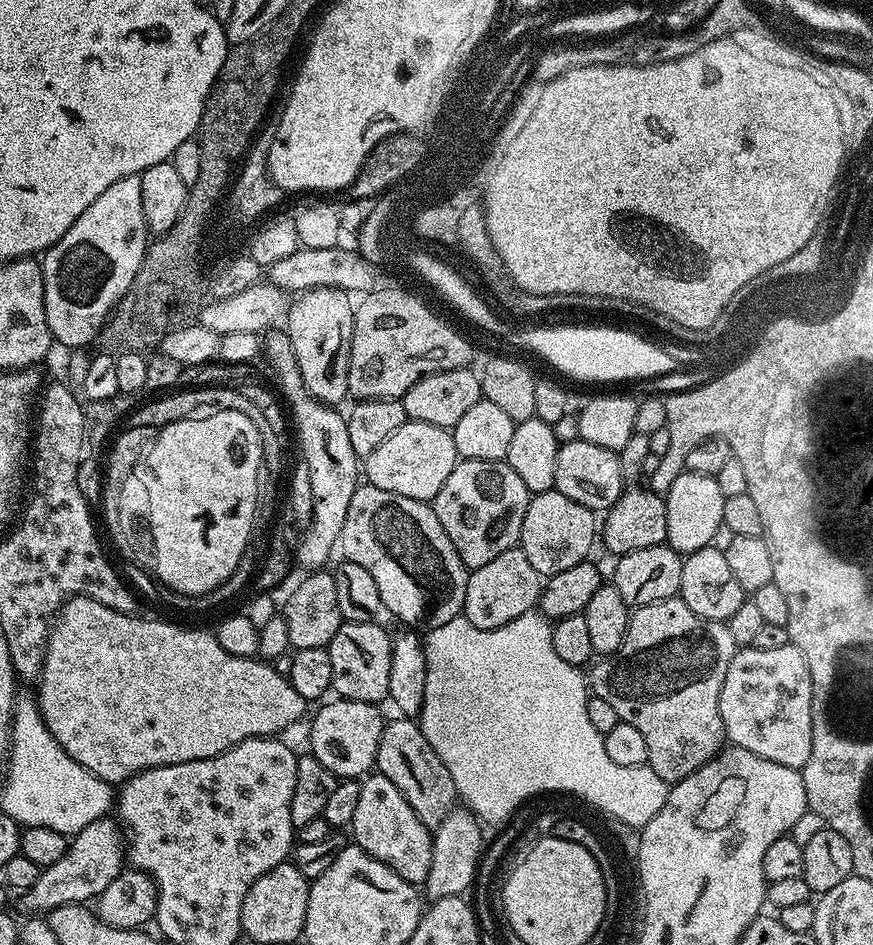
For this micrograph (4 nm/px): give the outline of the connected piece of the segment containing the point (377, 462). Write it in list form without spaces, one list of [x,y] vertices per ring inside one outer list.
[[[407,419],[374,454],[363,461],[362,472],[367,483],[378,486],[378,490],[390,490],[390,494],[402,494],[402,498],[414,498],[431,502],[436,499],[438,490],[442,490],[442,482],[450,478],[450,470],[458,462],[454,438],[451,431],[438,426],[430,426],[430,422],[418,422]]]

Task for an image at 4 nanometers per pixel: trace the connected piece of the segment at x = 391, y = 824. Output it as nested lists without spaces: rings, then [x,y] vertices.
[[[369,774],[360,780],[358,790],[358,807],[350,825],[351,839],[366,854],[378,858],[398,878],[417,886],[423,885],[430,874],[432,865],[432,832],[424,825],[422,818],[410,810],[410,802],[402,798],[402,790],[390,782],[390,778],[379,774]]]

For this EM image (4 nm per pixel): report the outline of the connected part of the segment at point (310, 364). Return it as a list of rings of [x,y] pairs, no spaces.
[[[340,288],[308,289],[289,305],[284,331],[290,338],[303,384],[308,393],[329,406],[338,406],[349,395],[349,342],[353,336],[355,303]]]

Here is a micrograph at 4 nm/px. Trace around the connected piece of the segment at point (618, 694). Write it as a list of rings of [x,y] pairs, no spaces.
[[[679,598],[654,602],[629,615],[626,638],[622,638],[619,650],[591,665],[590,692],[614,709],[621,724],[635,726],[640,731],[646,741],[648,767],[671,786],[694,774],[694,770],[713,760],[725,747],[720,695],[722,682],[726,682],[726,666],[730,666],[730,658],[734,658],[737,650],[738,645],[734,638],[730,638],[727,623],[698,618],[698,614]]]

